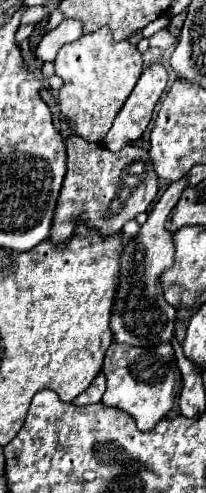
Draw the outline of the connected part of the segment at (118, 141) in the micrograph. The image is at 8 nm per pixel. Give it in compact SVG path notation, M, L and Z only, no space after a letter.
M151 63L139 77L133 93L125 101L123 109L117 113L111 131L103 139L105 149L119 151L125 145L141 139L145 133L153 109L165 89L167 69L161 63Z

